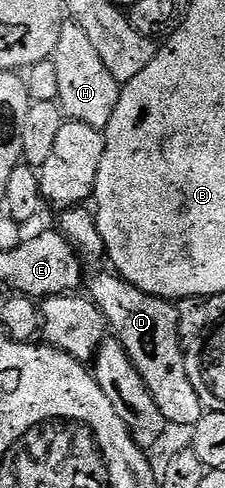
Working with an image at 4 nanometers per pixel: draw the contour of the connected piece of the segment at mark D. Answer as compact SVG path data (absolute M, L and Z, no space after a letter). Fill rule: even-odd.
M99 270L92 278L90 275L86 279L86 293L102 312L110 333L119 339L129 360L145 380L153 396L153 404L161 408L161 416L165 416L172 427L193 428L197 420L201 420L205 408L193 384L189 384L187 359L184 358L179 343L179 316L176 307L170 301L141 292L132 282L107 270Z

